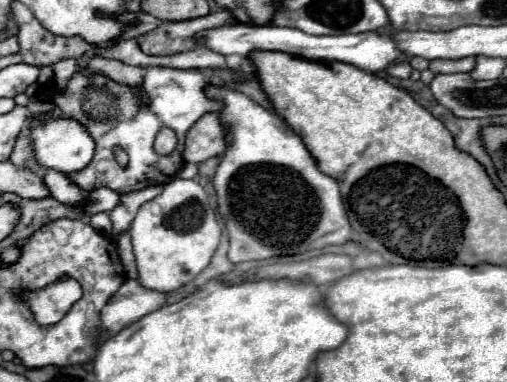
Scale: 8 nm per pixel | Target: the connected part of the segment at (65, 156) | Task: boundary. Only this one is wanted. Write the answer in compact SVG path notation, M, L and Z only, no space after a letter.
M30 114L28 122L28 138L32 140L34 160L42 170L56 170L62 174L76 174L84 170L96 152L96 142L92 140L88 128L74 118L60 118L50 114Z

